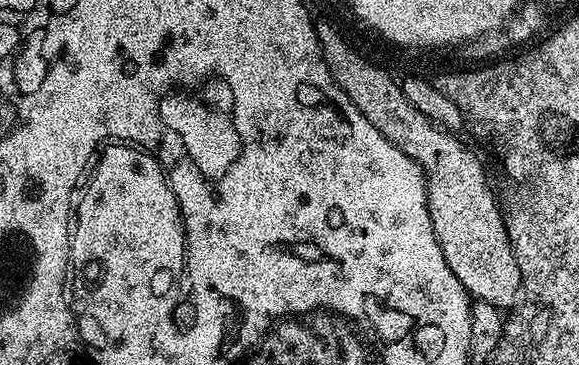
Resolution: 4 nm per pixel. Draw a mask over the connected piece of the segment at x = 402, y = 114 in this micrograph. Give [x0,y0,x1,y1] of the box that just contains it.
[369,93,523,309]

